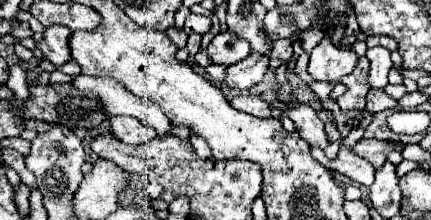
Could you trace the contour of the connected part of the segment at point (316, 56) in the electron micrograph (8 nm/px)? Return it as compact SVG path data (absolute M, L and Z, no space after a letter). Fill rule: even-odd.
M328 16L328 34L322 38L322 42L310 52L310 64L308 72L320 80L320 82L330 82L330 80L340 80L342 76L350 74L356 64L358 64L358 54L354 50L338 48L332 38L330 38L330 28L332 28L332 16Z

